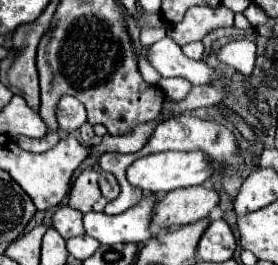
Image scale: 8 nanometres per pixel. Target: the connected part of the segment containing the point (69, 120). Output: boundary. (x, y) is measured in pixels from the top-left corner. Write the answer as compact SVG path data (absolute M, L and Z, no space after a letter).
M63 97L59 99L57 103L57 123L63 131L71 133L75 129L79 129L85 121L87 121L87 113L85 113L85 107L75 99L75 97Z

